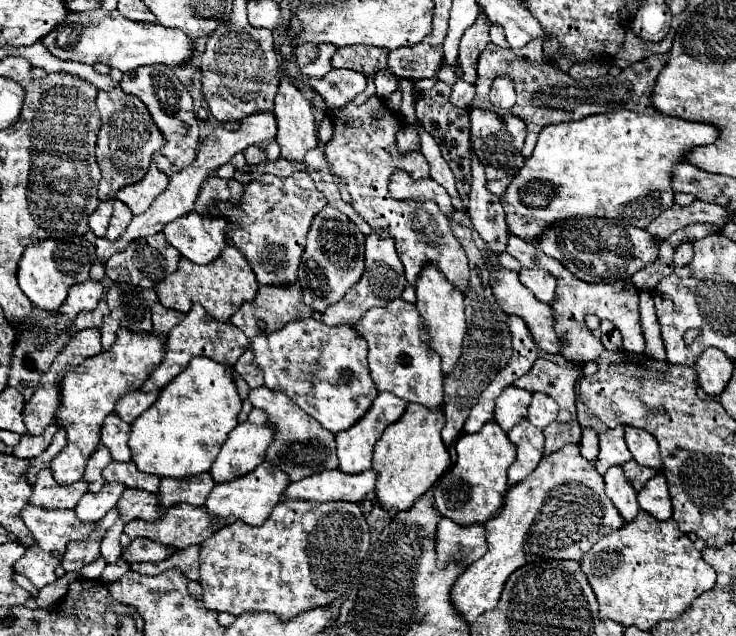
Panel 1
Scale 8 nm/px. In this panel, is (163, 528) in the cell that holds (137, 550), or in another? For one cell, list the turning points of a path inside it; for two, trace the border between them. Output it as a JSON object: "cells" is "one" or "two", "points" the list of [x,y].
{"cells":"two","points":[[131,540],[138,537],[147,537],[148,539],[159,541],[160,543],[176,548],[177,550]]}

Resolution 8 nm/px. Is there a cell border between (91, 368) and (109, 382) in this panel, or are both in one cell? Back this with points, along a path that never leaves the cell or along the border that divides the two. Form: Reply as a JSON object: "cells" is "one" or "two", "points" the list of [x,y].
{"cells":"one","points":[[104,374]]}

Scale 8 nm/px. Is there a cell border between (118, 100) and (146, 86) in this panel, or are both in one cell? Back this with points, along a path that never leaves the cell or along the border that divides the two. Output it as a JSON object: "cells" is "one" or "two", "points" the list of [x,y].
{"cells":"two","points":[[119,86],[122,88],[122,91],[137,95],[146,104],[154,123],[166,136],[167,143],[165,147],[154,153],[153,160]]}

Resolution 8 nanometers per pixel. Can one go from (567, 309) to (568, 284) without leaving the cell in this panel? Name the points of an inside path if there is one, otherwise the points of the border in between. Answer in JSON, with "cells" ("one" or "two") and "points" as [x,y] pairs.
{"cells":"one","points":[[567,297]]}

